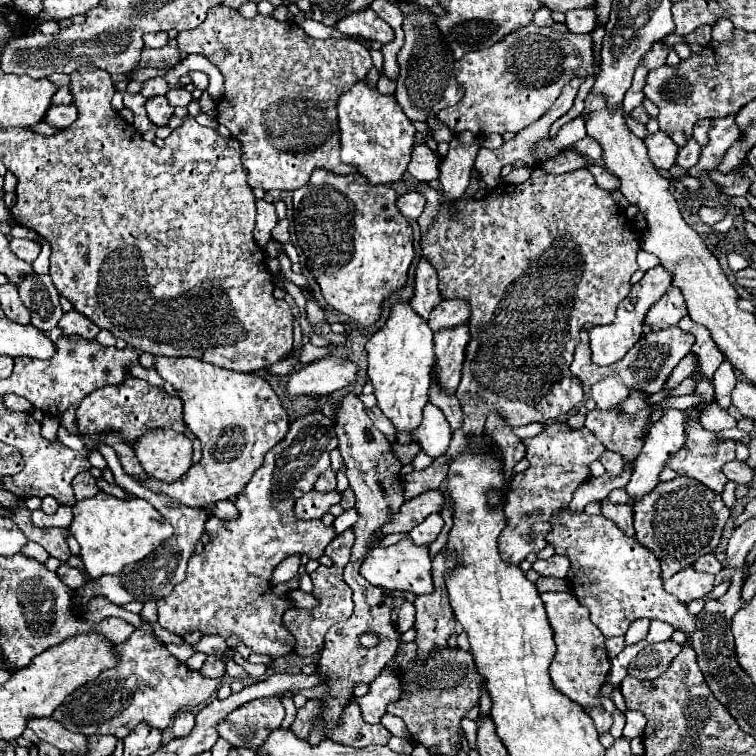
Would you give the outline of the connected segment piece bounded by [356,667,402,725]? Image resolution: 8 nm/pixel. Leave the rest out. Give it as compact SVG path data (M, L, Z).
M384 669L384 673L380 673L372 683L370 683L370 691L356 699L356 703L360 705L360 711L362 711L362 717L366 723L374 725L374 723L380 723L382 715L386 713L386 705L390 701L396 701L402 693L402 687L400 687L400 677L394 669Z

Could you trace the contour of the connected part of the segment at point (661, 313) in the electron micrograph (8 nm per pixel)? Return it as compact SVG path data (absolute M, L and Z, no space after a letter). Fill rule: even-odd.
M670 285L670 289L666 289L666 293L648 311L644 325L652 331L658 331L658 329L676 325L686 315L688 315L688 309L686 309L682 291L676 285Z

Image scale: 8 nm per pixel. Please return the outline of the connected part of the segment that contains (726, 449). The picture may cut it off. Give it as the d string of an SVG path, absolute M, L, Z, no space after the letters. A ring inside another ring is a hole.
M688 409L686 417L688 417L686 419L686 441L684 441L682 449L678 449L678 453L670 455L670 461L666 461L666 467L674 469L678 475L686 475L686 477L692 477L692 479L704 483L714 493L722 493L724 485L728 483L726 475L722 473L722 467L736 457L736 443L730 439L718 441L718 435L714 431L706 431L698 421L700 413L696 409Z

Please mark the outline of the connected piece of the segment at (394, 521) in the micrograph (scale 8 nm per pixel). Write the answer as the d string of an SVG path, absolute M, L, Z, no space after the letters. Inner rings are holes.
M426 491L414 499L408 499L400 511L382 525L382 535L390 533L408 533L414 529L420 521L424 521L430 513L442 511L444 505L444 495L440 491Z

